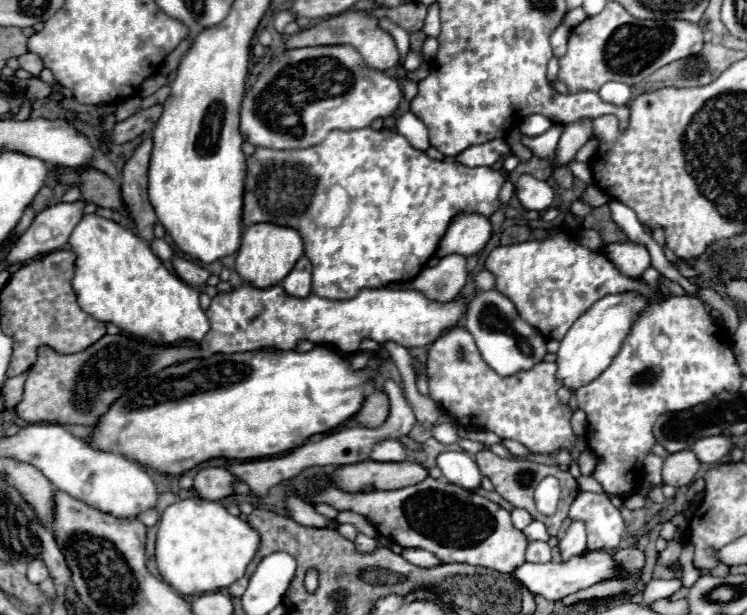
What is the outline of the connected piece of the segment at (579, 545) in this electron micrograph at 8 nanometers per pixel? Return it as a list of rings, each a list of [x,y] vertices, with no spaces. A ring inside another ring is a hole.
[[[583,520],[571,522],[563,540],[559,542],[559,550],[563,554],[563,560],[569,560],[571,556],[583,554],[587,550],[587,534],[585,534],[585,522]]]

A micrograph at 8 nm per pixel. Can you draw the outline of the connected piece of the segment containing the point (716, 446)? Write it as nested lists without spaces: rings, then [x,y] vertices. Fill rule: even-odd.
[[[705,436],[701,440],[695,440],[689,450],[697,456],[703,464],[715,464],[727,458],[731,450],[731,440],[727,436]]]

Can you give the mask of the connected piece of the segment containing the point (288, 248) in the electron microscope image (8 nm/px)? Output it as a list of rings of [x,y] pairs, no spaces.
[[[253,224],[243,230],[243,242],[237,252],[237,274],[255,288],[269,288],[279,284],[303,256],[303,240],[295,228],[281,228],[277,224]]]

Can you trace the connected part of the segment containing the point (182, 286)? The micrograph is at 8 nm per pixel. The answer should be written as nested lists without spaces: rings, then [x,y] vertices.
[[[87,214],[75,226],[69,238],[71,250],[77,254],[75,260],[75,276],[73,288],[77,294],[79,306],[101,322],[115,324],[121,332],[145,338],[155,344],[179,344],[179,342],[195,342],[201,344],[205,334],[209,332],[209,322],[205,312],[199,306],[199,292],[185,284],[179,276],[169,272],[163,262],[153,254],[151,246],[131,232],[131,228],[121,226],[113,220],[101,218],[97,214]]]

